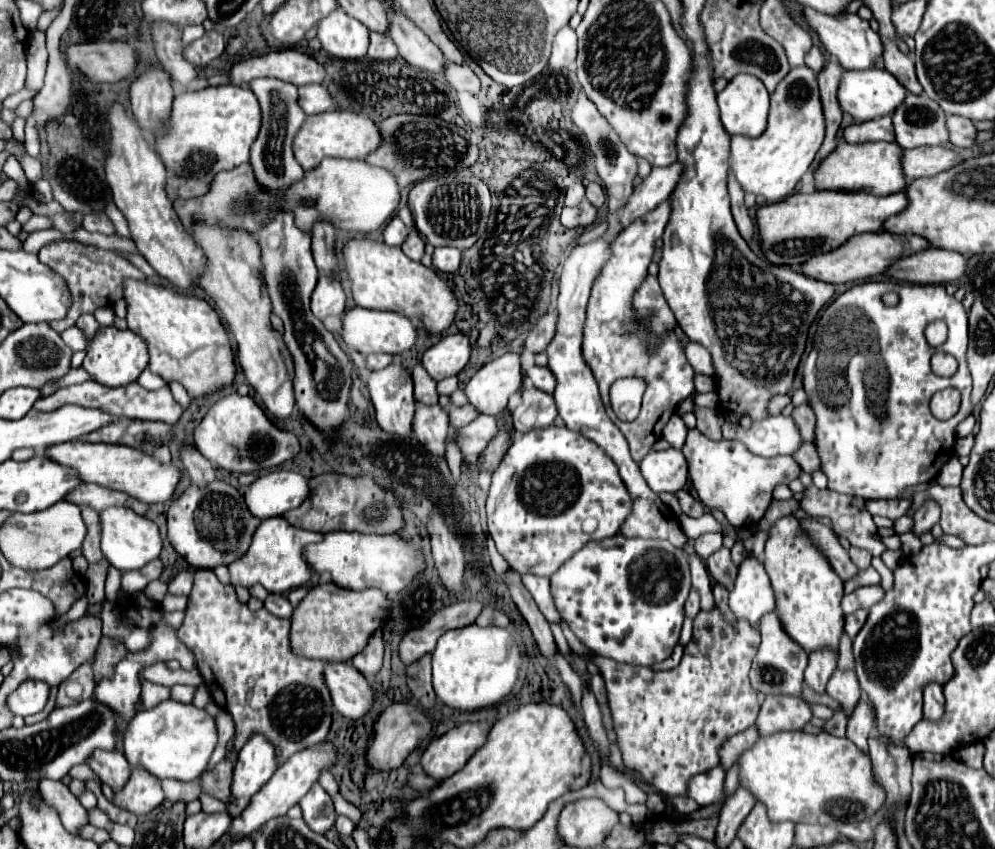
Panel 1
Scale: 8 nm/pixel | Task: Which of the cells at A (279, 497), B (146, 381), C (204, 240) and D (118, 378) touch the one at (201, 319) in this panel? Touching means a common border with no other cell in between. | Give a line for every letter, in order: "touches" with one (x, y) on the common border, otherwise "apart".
A: apart
B: touches (157, 374)
C: touches (228, 333)
D: touches (144, 341)

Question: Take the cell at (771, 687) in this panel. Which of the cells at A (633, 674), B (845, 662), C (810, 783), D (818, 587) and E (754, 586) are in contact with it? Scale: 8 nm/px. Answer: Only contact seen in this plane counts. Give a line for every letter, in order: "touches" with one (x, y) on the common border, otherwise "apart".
A: touches (753, 659)
B: apart
C: apart
D: touches (788, 634)
E: touches (764, 614)

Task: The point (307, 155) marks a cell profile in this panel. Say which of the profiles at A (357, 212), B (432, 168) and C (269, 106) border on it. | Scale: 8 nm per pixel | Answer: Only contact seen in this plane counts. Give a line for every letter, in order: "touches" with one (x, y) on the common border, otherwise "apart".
A: touches (334, 157)
B: touches (379, 145)
C: touches (293, 141)

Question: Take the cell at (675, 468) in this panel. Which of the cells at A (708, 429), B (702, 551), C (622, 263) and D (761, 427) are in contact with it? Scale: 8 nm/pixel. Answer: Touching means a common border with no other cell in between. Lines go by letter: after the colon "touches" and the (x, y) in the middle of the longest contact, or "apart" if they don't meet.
A: apart
B: apart
C: touches (644, 456)
D: apart

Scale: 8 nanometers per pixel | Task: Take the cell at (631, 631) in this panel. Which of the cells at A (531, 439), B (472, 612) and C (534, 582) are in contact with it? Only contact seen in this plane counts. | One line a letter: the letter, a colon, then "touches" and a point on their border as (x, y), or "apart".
A: touches (582, 548)
B: apart
C: touches (552, 599)

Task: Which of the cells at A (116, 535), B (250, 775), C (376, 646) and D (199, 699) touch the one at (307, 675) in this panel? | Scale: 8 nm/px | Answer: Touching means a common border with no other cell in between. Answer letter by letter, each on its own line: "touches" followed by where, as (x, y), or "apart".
A: apart
B: touches (266, 741)
C: apart
D: touches (207, 690)

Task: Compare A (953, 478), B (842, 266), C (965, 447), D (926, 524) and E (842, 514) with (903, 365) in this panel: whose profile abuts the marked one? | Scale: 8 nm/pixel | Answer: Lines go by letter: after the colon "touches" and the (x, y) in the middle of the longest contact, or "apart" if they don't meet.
A: touches (943, 465)
B: touches (864, 280)
C: touches (953, 446)
D: apart
E: touches (846, 494)

